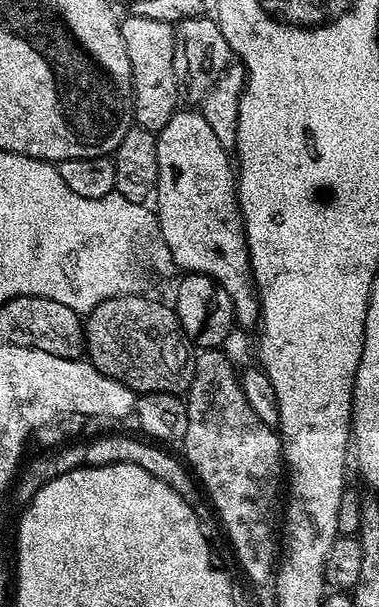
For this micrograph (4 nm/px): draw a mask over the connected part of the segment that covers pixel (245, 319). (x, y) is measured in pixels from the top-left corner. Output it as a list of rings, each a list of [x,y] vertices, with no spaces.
[[[181,108],[167,120],[162,130],[156,131],[157,188],[155,213],[161,229],[161,238],[173,257],[174,267],[195,274],[206,274],[219,283],[231,296],[233,317],[236,325],[258,325],[261,317],[261,304],[257,300],[257,285],[253,282],[253,269],[249,263],[249,245],[245,239],[245,221],[241,219],[241,201],[237,199],[237,178],[231,154],[226,143],[215,136],[215,128],[207,124],[205,115],[197,108]]]

